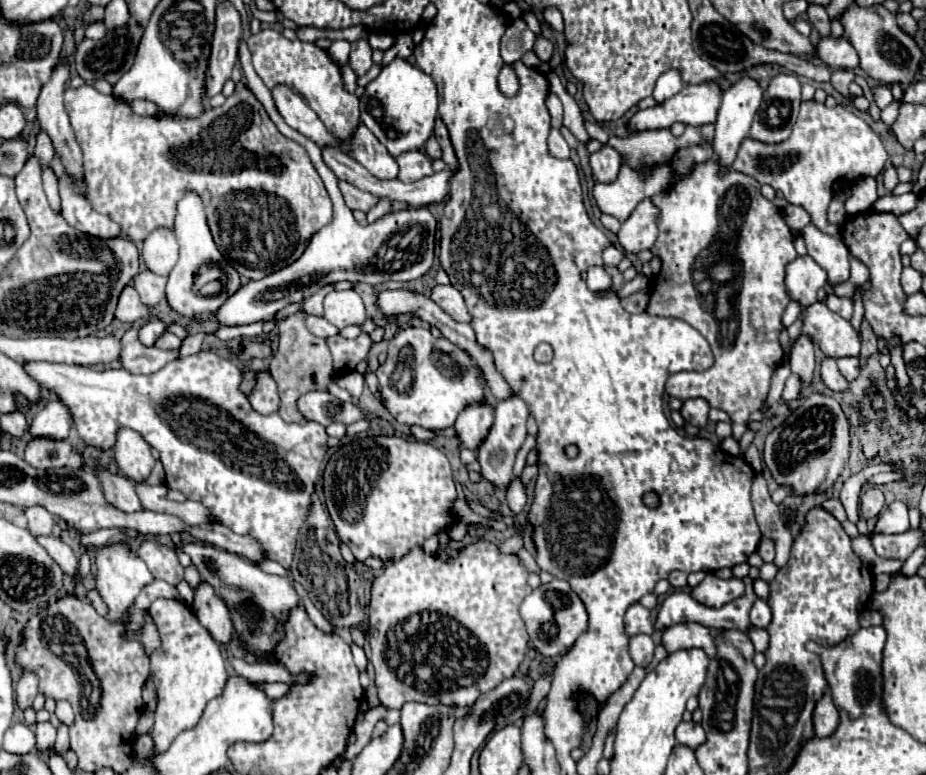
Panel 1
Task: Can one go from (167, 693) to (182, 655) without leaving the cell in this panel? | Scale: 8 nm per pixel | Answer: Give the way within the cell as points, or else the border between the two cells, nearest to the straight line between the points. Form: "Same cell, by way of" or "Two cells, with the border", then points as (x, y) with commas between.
Same cell, by way of (175, 692)

